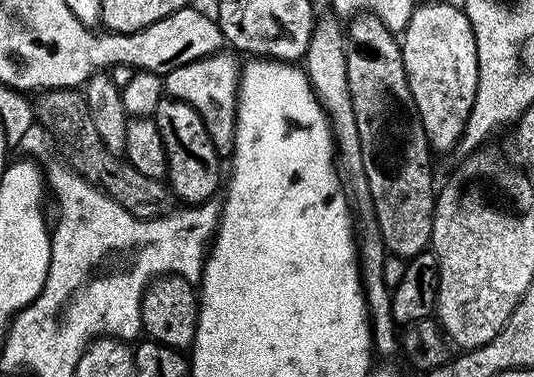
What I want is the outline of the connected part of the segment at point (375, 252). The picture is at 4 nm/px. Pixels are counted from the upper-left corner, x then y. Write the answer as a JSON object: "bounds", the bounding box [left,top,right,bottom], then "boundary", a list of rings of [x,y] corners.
{"bounds":[303,18,401,359],"boundary":[[[320,18],[314,33],[311,34],[309,49],[303,58],[303,65],[311,87],[323,104],[328,119],[331,120],[332,135],[335,138],[335,172],[343,187],[352,212],[355,225],[356,254],[359,257],[359,274],[363,283],[364,306],[371,320],[372,348],[383,359],[394,358],[401,349],[397,324],[392,317],[390,288],[384,281],[383,263],[387,256],[380,226],[377,225],[376,209],[372,193],[369,192],[369,179],[365,174],[364,155],[361,153],[360,134],[357,131],[356,114],[353,113],[352,95],[348,85],[347,43],[345,33],[336,18]]]}

